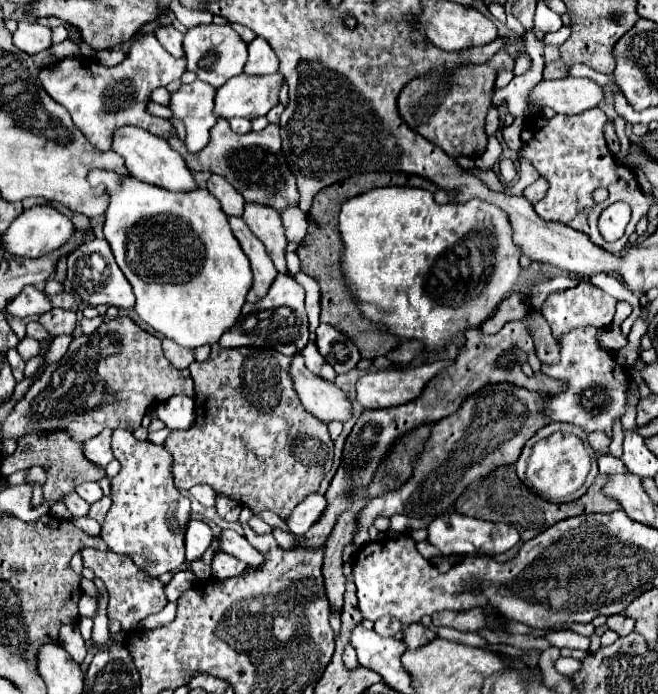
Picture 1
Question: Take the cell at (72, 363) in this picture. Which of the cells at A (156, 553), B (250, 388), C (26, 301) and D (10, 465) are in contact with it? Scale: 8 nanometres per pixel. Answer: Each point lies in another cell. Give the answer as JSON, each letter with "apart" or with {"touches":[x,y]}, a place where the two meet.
{"A":{"touches":[122,428]},"B":{"touches":[194,386]},"C":"apart","D":{"touches":[53,429]}}

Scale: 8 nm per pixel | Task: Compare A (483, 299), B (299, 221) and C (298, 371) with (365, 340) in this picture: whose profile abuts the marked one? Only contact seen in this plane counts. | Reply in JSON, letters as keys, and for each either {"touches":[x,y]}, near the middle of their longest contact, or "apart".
{"A":{"touches":[341,249]},"B":{"touches":[306,229]},"C":"apart"}

